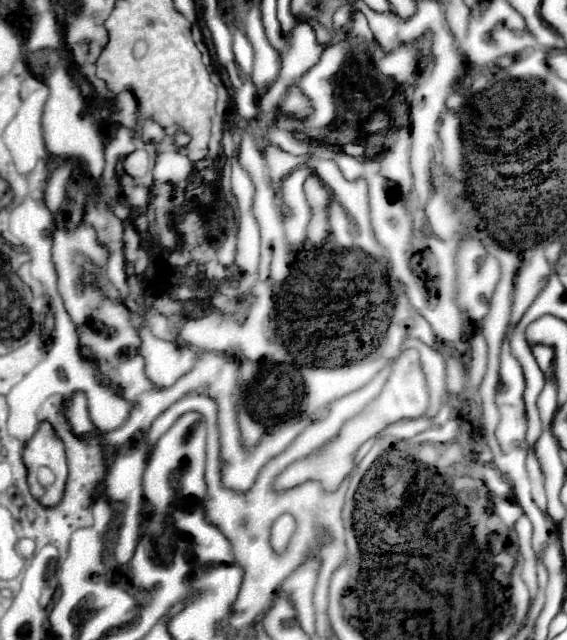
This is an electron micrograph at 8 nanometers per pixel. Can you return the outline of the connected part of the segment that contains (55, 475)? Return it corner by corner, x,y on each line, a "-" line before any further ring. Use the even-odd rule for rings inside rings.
48,424
40,426
40,430
32,436
32,440
24,448
24,464
28,470
28,488
36,502
40,502
44,508
54,508
64,496
66,478
68,478
68,466
66,466
66,454
62,442
54,436
52,428

